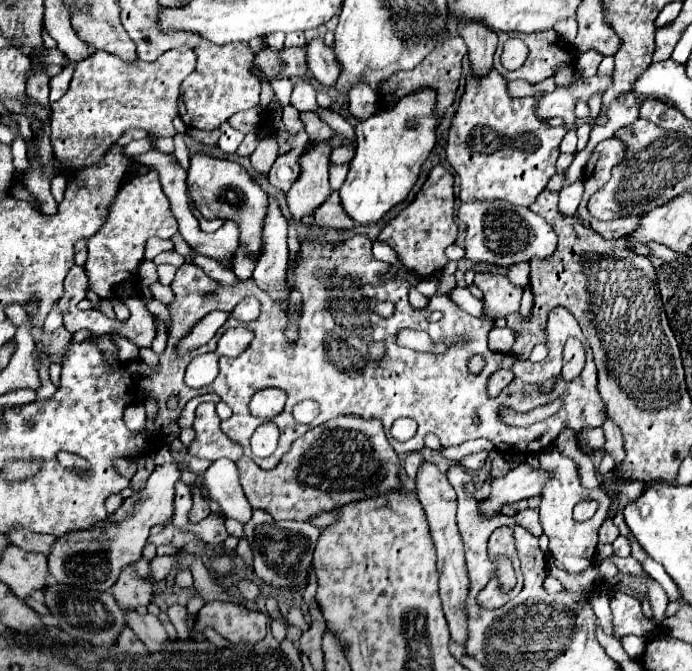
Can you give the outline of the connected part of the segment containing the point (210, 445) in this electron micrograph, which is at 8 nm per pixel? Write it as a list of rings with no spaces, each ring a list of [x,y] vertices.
[[[207,404],[209,408],[197,408],[195,412],[195,422],[193,422],[193,430],[195,430],[195,440],[193,444],[187,448],[187,452],[195,458],[205,458],[205,460],[219,460],[219,458],[229,458],[233,462],[237,462],[243,456],[243,448],[235,442],[231,442],[219,428],[221,420],[215,412],[215,408],[211,408],[211,404]]]

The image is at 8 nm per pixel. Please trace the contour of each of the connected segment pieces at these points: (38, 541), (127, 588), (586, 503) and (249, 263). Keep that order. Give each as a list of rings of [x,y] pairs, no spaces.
[[[19,526],[13,528],[13,532],[7,534],[9,542],[11,544],[17,544],[19,548],[23,548],[25,552],[39,552],[39,554],[45,554],[49,556],[49,550],[51,550],[51,544],[55,544],[55,536],[51,534],[35,534],[35,532],[27,532]]]
[[[129,566],[121,572],[117,584],[111,588],[111,594],[123,610],[135,610],[137,606],[147,606],[151,602],[153,588],[147,580],[137,578],[135,568]]]
[[[583,500],[583,502],[579,502],[579,504],[575,506],[573,516],[575,516],[575,520],[579,520],[579,522],[589,520],[589,518],[593,518],[593,514],[597,512],[597,508],[599,508],[599,502],[593,502],[593,500]]]
[[[237,248],[237,254],[233,258],[233,270],[235,270],[237,280],[249,280],[252,277],[253,268],[255,268],[255,260],[243,258],[241,248]]]

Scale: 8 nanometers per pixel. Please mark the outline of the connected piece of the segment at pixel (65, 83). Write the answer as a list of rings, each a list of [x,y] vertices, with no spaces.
[[[71,62],[67,68],[63,68],[63,72],[59,76],[53,76],[49,86],[51,86],[51,96],[53,100],[59,100],[67,88],[69,88],[69,80],[71,80],[71,74],[73,74],[73,68],[75,68],[75,62]]]

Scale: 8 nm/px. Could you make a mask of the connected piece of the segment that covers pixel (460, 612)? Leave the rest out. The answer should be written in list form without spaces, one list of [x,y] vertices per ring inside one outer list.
[[[425,462],[417,474],[417,498],[423,504],[423,510],[429,520],[431,536],[437,550],[437,570],[439,570],[439,596],[443,600],[445,618],[449,622],[451,638],[459,644],[465,644],[467,640],[467,616],[465,616],[465,598],[467,598],[467,570],[465,570],[465,554],[463,554],[463,542],[455,524],[455,508],[457,508],[457,496],[451,488],[447,476],[437,470],[435,464]]]

